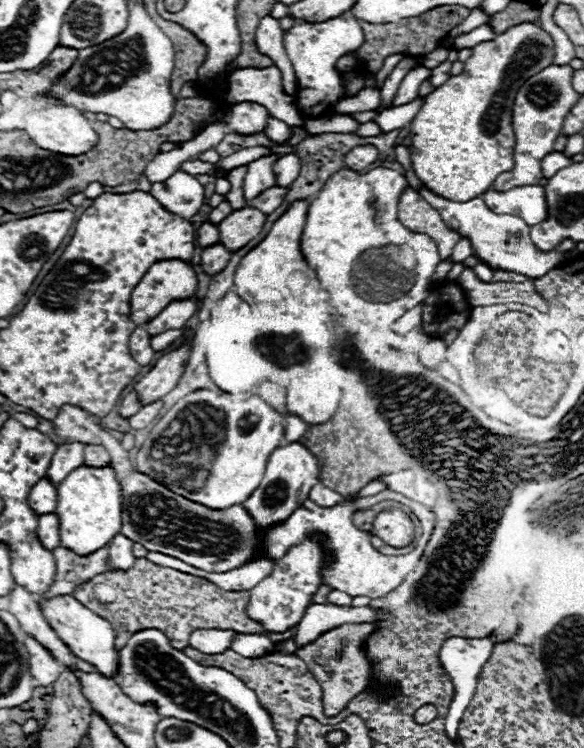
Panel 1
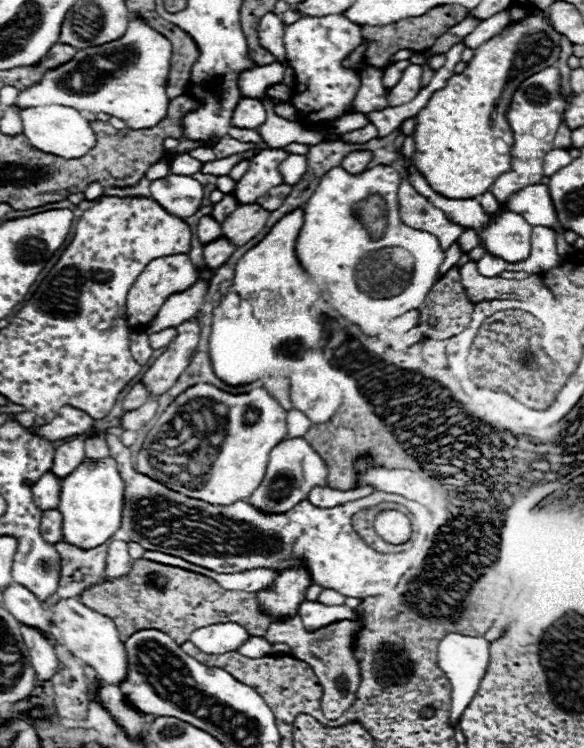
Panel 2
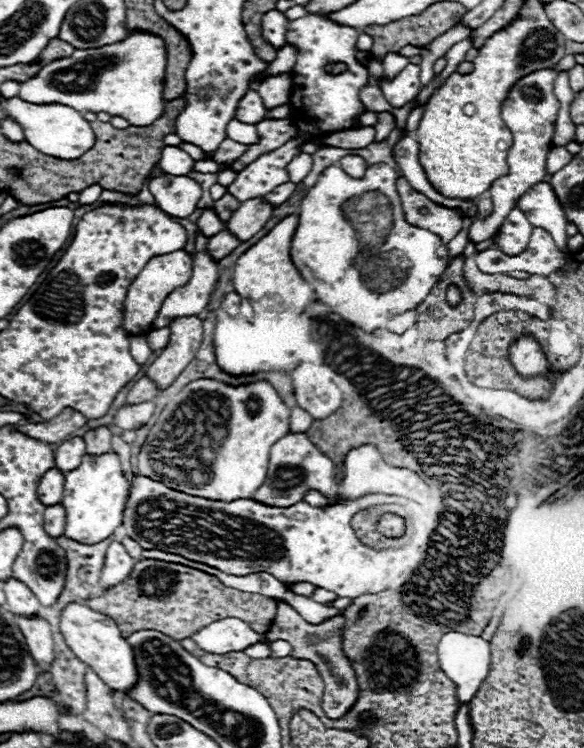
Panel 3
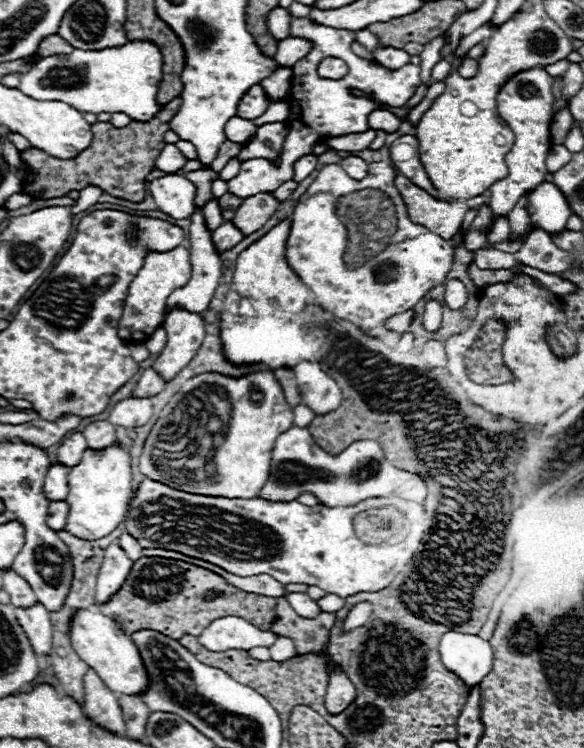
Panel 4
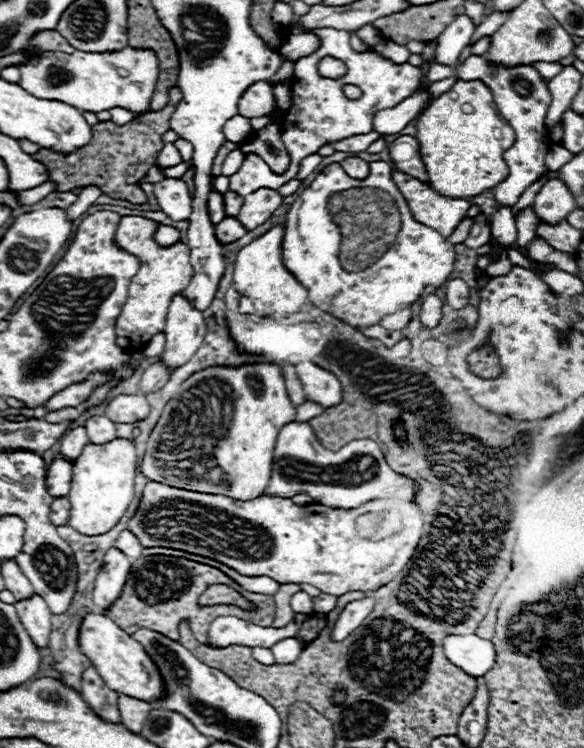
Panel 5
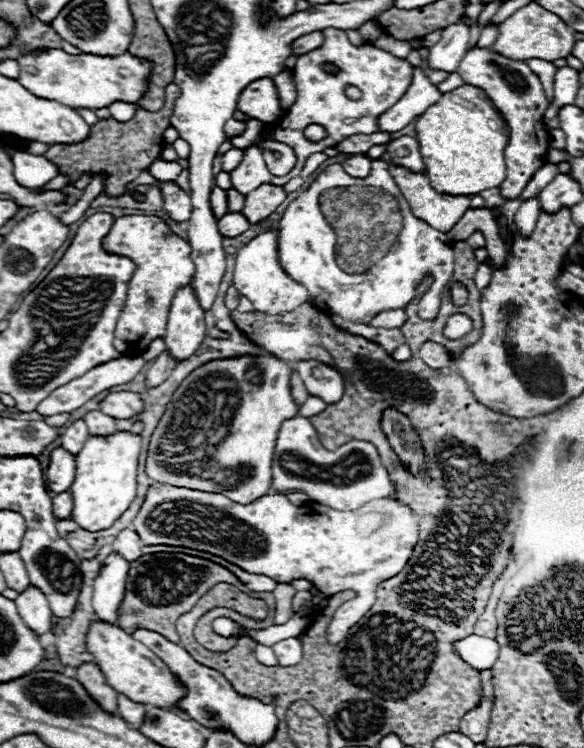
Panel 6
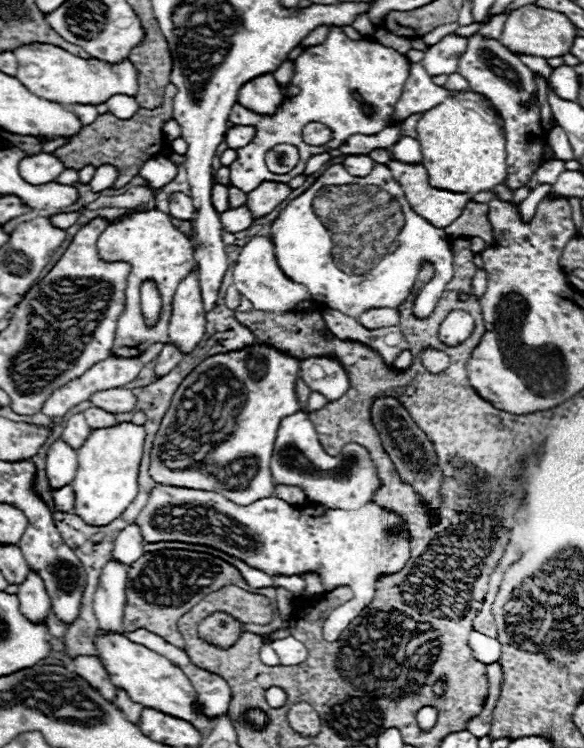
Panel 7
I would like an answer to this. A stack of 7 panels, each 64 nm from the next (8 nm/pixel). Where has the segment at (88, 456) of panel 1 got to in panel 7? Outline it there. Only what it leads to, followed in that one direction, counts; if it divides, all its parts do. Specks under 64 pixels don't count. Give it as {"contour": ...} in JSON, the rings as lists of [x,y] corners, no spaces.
{"contour":[[[96,406],[84,410],[84,416],[86,416],[88,424],[90,424],[94,430],[96,430],[96,428],[106,428],[106,426],[112,426],[112,424],[118,424],[118,420],[122,420],[122,418],[118,418],[116,414],[106,412],[106,410],[102,410],[102,408],[96,408]]]}

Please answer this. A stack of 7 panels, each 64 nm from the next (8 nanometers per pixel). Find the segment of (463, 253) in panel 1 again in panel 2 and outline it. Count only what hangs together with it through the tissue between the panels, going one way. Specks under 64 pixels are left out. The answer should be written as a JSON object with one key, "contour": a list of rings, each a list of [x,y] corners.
{"contour":[[[468,228],[468,230],[464,230],[462,232],[462,236],[460,236],[460,246],[462,246],[462,250],[464,252],[470,252],[472,248],[476,248],[480,244],[480,236],[478,236],[478,232],[476,230],[472,230],[472,228]]]}

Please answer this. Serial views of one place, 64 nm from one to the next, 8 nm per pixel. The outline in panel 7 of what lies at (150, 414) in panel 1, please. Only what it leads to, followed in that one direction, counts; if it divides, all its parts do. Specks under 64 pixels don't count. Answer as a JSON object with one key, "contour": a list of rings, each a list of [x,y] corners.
{"contour":[[[110,388],[110,390],[102,390],[102,392],[94,392],[90,396],[90,402],[108,412],[128,412],[134,408],[136,398],[126,388]]]}

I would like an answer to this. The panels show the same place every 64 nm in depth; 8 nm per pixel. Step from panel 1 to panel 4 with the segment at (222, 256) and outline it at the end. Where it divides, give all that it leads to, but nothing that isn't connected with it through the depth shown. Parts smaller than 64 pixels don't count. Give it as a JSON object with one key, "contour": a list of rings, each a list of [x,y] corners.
{"contour":[[[226,220],[222,226],[218,226],[212,232],[212,240],[214,240],[218,250],[228,250],[228,248],[236,246],[242,238],[244,238],[244,234],[230,220]]]}

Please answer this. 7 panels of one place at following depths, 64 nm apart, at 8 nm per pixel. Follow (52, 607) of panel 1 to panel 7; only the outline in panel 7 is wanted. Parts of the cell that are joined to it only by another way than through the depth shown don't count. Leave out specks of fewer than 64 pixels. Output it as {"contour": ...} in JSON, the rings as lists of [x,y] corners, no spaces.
{"contour":[[[100,634],[96,640],[96,648],[98,648],[98,656],[100,656],[104,668],[110,674],[112,684],[116,688],[124,688],[132,700],[140,702],[146,708],[156,708],[164,714],[180,716],[180,720],[188,720],[190,724],[194,724],[194,728],[198,732],[214,728],[216,720],[196,712],[196,708],[194,708],[198,696],[196,696],[192,682],[168,658],[144,648],[142,644],[130,642],[126,638],[126,634]]]}

